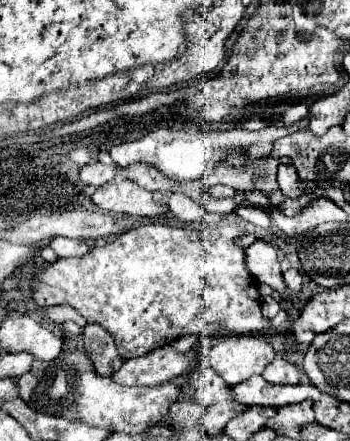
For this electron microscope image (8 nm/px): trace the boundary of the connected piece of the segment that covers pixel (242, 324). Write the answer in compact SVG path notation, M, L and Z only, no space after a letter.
M163 224L139 226L123 232L99 248L89 250L85 256L59 258L55 262L43 264L35 272L31 298L41 308L71 304L83 314L87 322L101 324L113 334L121 358L139 358L187 334L199 336L211 324L221 324L223 328L237 334L271 328L271 322L267 322L267 318L261 314L259 290L245 268L245 254L235 244L235 238L239 236L243 236L243 230L233 224L221 224L221 230L215 230L215 234L209 230L183 230Z

